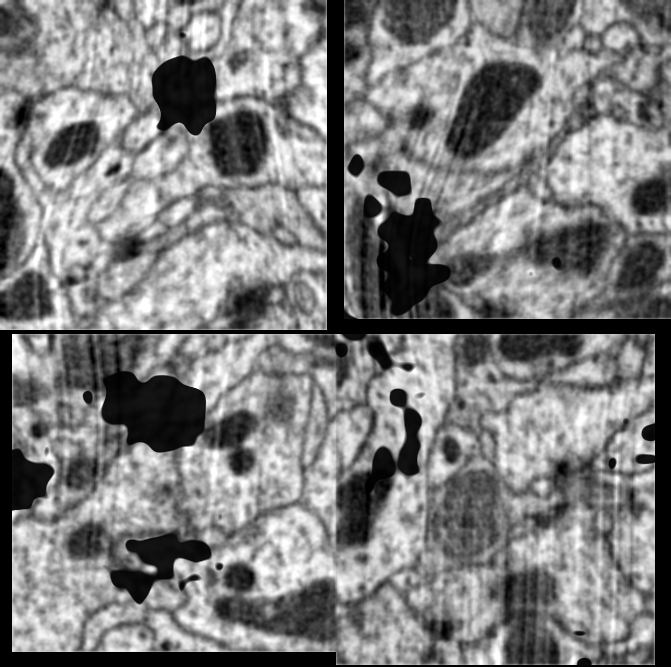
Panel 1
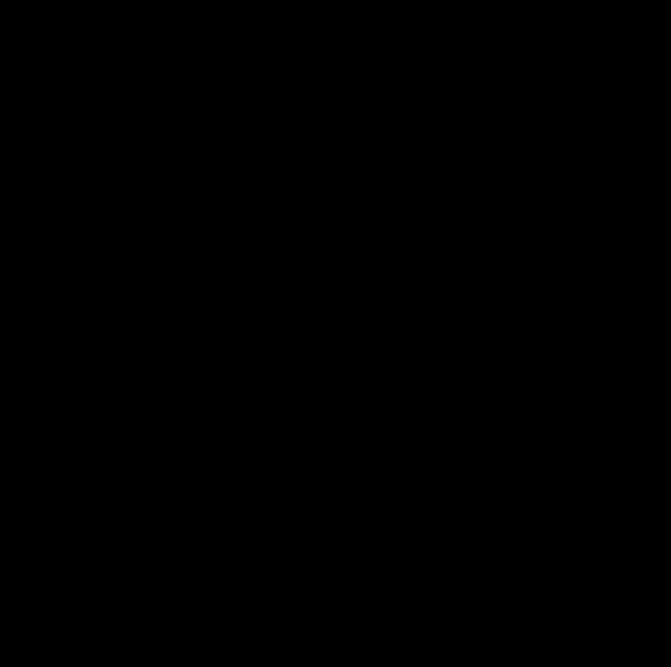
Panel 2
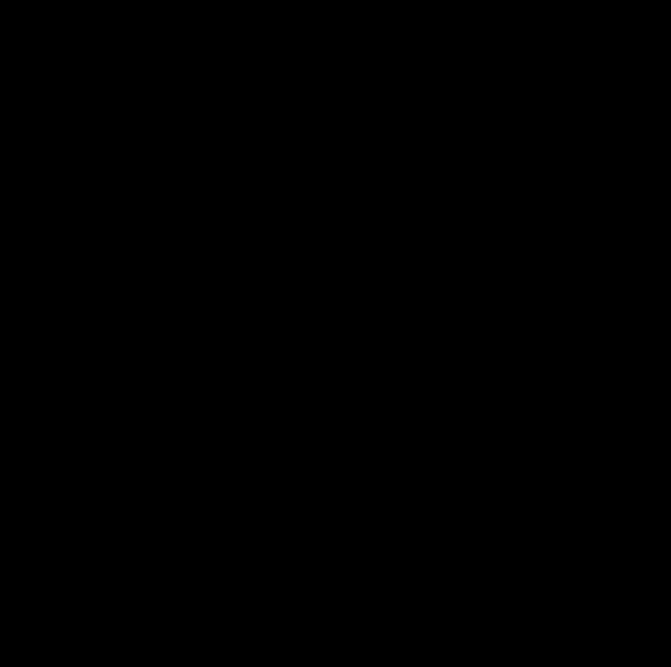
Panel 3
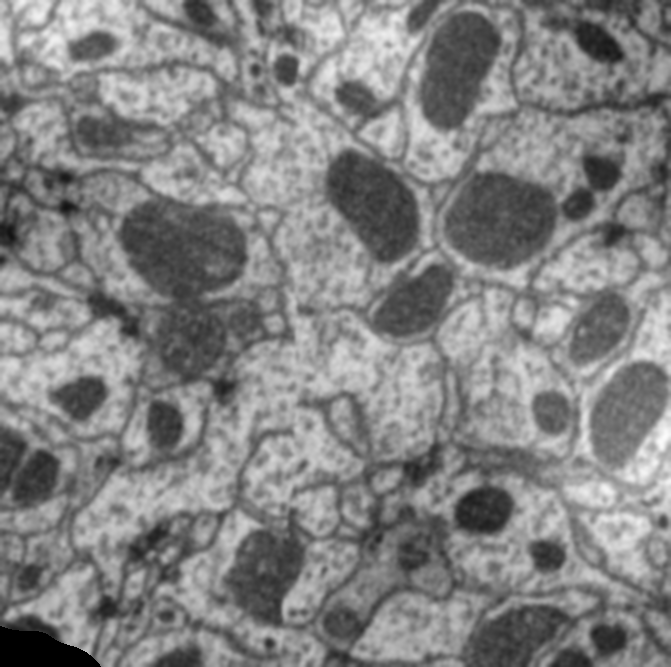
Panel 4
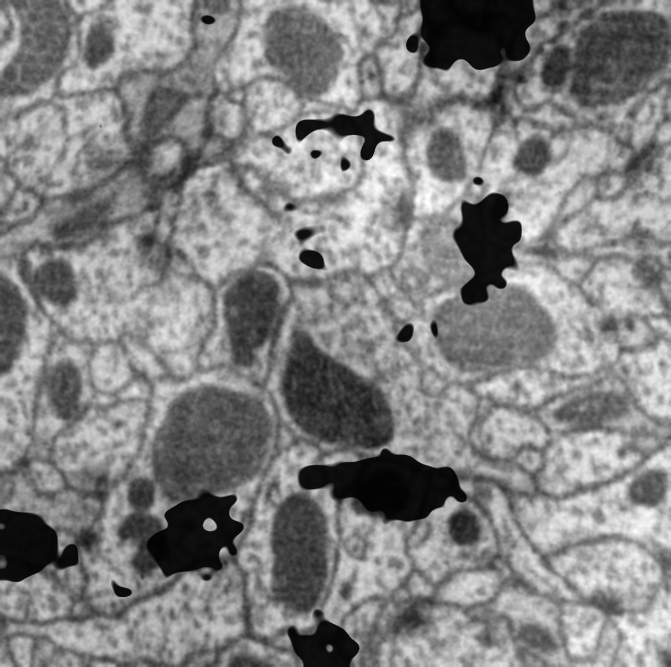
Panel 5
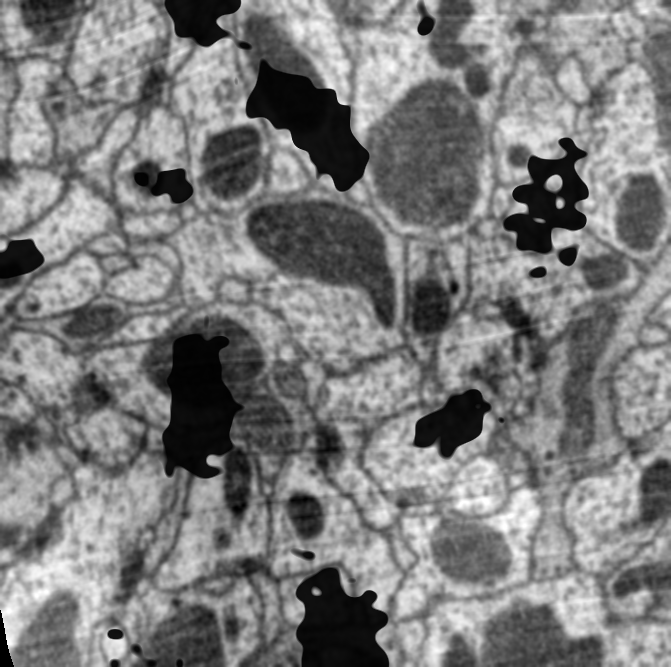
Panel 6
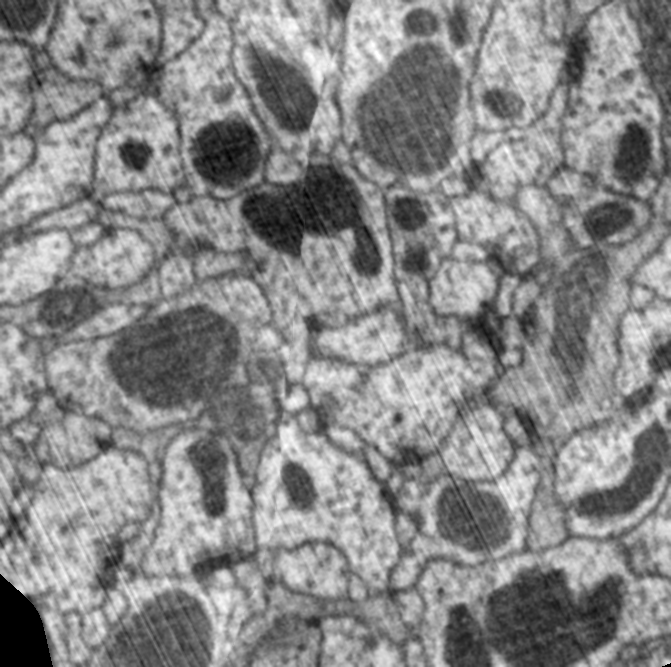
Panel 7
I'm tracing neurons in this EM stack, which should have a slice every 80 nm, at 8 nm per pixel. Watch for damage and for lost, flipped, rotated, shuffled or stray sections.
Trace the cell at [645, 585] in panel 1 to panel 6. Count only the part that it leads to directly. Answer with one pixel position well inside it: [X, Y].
[106, 434]

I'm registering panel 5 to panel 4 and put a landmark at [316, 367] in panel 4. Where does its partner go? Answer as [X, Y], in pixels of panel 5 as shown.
[320, 224]

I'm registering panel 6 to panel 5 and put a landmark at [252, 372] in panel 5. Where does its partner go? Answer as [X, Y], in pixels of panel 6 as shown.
[417, 245]

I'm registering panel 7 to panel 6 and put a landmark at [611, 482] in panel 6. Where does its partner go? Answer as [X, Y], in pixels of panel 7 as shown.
[608, 445]

